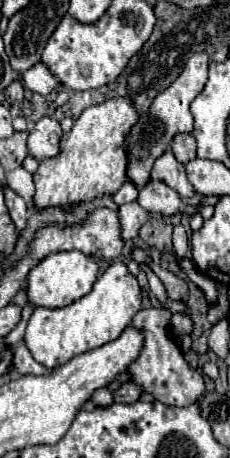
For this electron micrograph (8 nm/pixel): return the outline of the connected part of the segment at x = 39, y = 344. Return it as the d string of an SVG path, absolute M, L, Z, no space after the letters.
M122 262L112 264L104 274L98 276L94 290L84 298L64 306L64 308L42 308L38 306L28 320L24 344L32 358L54 370L68 362L70 358L100 348L116 340L126 326L130 326L132 316L142 308L142 290L136 278L128 272Z

